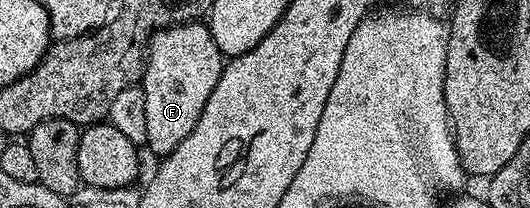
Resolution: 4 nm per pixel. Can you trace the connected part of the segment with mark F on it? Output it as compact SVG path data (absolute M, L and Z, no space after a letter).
M198 20L184 21L182 25L169 25L165 29L156 29L151 34L147 46L145 68L141 78L141 88L145 95L145 131L147 132L146 148L162 159L173 152L197 127L197 119L201 119L201 111L205 111L205 103L209 103L209 95L213 95L213 87L217 87L217 79L221 79L225 58L217 47L210 28Z

